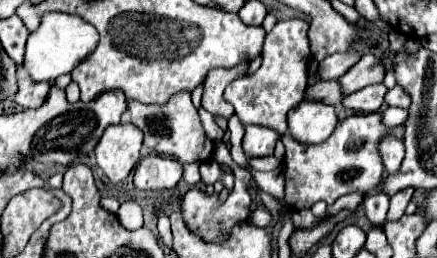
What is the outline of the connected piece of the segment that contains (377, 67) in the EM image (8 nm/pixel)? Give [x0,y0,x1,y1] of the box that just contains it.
[342,54,386,94]

